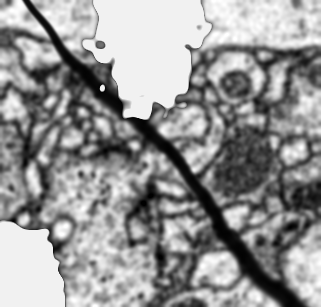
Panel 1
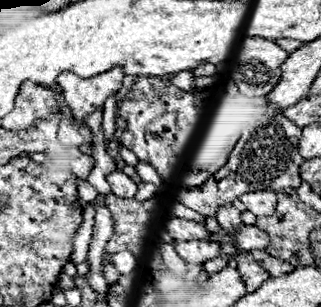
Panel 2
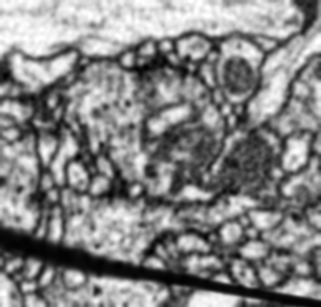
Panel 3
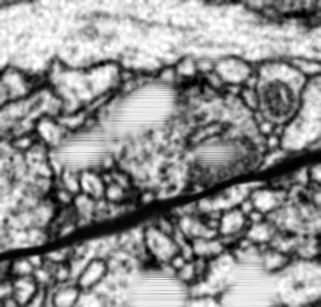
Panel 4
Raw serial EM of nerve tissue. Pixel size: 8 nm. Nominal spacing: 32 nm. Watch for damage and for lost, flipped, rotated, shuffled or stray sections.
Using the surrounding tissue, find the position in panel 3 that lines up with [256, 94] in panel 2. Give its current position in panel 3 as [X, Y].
[240, 101]

